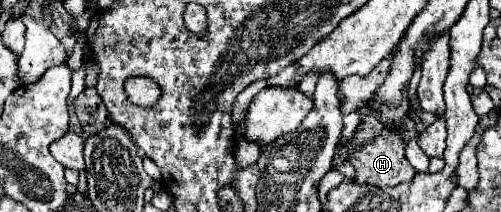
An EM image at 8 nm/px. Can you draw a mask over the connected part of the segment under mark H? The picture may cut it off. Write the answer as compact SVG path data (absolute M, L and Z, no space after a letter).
M394 129L384 131L380 139L354 151L350 163L356 169L360 185L394 187L416 175L416 169L404 157L402 137Z

